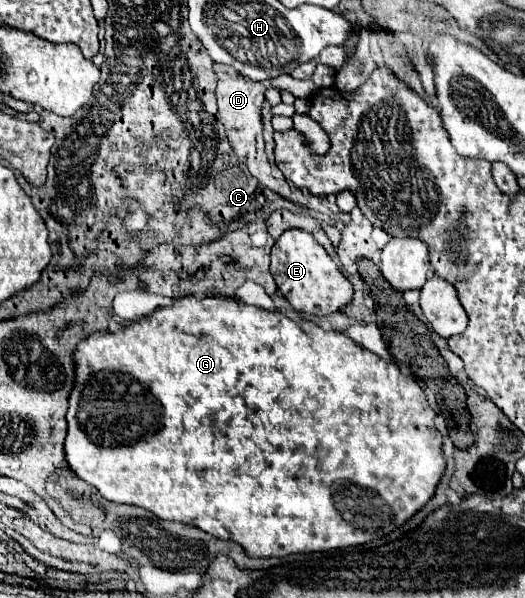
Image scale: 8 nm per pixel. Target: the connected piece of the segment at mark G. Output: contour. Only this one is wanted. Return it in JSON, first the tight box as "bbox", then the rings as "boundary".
{"bbox":[66,297,446,557],"boundary":[[[184,297],[154,315],[134,321],[116,333],[94,333],[86,337],[74,353],[76,387],[68,407],[66,459],[72,471],[94,485],[100,495],[114,503],[138,505],[166,521],[194,525],[218,539],[234,541],[244,547],[248,557],[286,557],[290,553],[332,551],[364,545],[402,527],[432,497],[446,471],[442,455],[442,435],[434,425],[436,411],[428,405],[422,387],[414,377],[404,375],[394,361],[386,361],[350,341],[344,333],[324,331],[304,321],[296,323],[280,311],[264,311],[236,299]]]}

